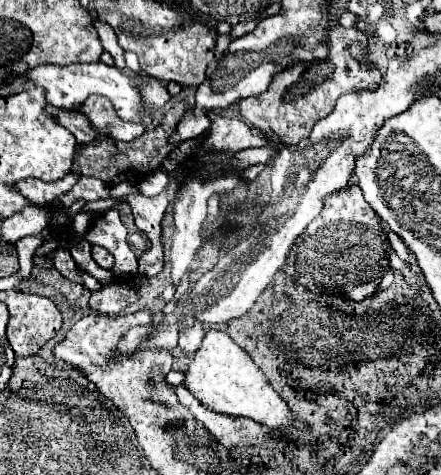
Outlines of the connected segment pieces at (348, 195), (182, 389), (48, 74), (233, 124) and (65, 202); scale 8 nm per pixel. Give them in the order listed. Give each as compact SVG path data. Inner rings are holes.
M356 186L328 196L322 214L314 220L314 224L306 228L304 236L296 240L294 248L296 262L292 266L284 266L284 270L292 274L290 284L330 286L342 290L346 298L354 300L372 296L380 286L382 276L390 268L382 222L376 212L366 204L362 190ZM314 272L320 282L310 282L310 274Z
M170 386L170 390L176 394L180 404L186 406L194 418L202 422L204 428L208 428L208 432L214 434L224 446L256 446L258 440L268 434L268 428L254 420L210 412L186 386Z
M96 62L96 64L68 64L68 66L56 66L56 64L42 64L38 68L30 68L28 72L24 72L24 78L34 82L36 86L46 90L46 100L52 106L58 108L76 108L80 106L88 96L98 94L98 96L106 96L112 104L116 114L122 120L130 120L130 122L142 122L142 124L150 124L152 122L152 114L150 112L142 112L140 110L140 92L136 88L136 78L124 70L118 70L116 66L108 66L104 62Z
M210 116L210 134L204 140L204 148L214 148L216 152L238 152L244 148L264 146L266 138L256 128L250 128L246 122L224 116Z
M82 176L66 194L58 196L58 204L62 204L64 210L68 210L74 202L78 200L84 200L84 202L92 202L92 200L106 200L110 198L108 194L108 186L102 184L100 180L96 178L90 178L90 176Z

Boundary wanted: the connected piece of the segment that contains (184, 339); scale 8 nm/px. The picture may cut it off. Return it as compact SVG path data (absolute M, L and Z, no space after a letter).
M194 322L190 328L182 328L180 330L180 348L186 352L186 356L192 356L198 348L198 344L202 342L202 336L204 336L204 326L200 322Z

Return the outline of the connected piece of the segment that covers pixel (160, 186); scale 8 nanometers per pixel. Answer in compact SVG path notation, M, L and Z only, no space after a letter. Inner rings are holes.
M156 170L151 172L142 182L139 184L139 190L144 196L156 196L160 194L168 184L168 174L164 170Z

